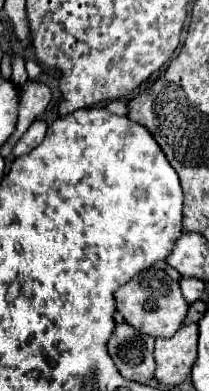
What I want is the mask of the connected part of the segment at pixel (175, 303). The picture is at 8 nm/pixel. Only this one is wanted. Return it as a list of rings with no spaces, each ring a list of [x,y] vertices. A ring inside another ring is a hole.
[[[150,268],[134,276],[126,286],[122,286],[116,292],[116,308],[124,316],[124,320],[136,330],[162,338],[172,338],[182,326],[188,312],[188,304],[180,292],[178,282],[172,280],[162,268]]]

